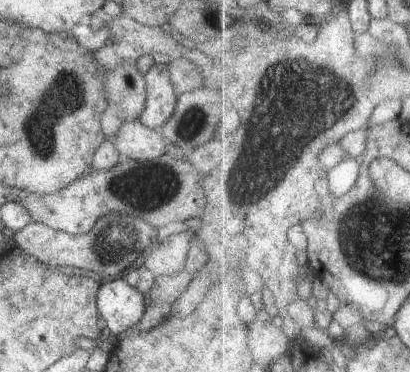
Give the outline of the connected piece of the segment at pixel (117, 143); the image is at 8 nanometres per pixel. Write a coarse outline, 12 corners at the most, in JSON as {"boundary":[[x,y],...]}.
{"boundary":[[124,124],[113,143],[121,157],[140,162],[169,154],[160,129]]}

